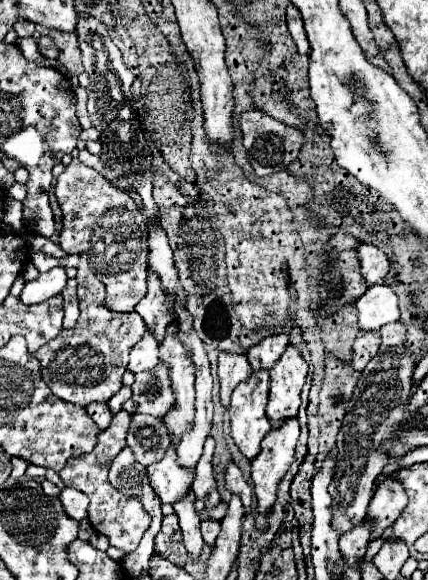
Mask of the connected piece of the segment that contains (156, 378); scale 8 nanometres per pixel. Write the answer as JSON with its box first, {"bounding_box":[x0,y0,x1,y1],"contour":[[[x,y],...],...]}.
{"bounding_box":[123,364,175,422],"contour":[[[159,364],[153,370],[135,374],[135,382],[131,386],[133,396],[123,404],[127,412],[141,412],[151,414],[157,420],[163,422],[165,414],[175,404],[175,394],[171,390],[171,378],[169,378],[169,366]]]}

